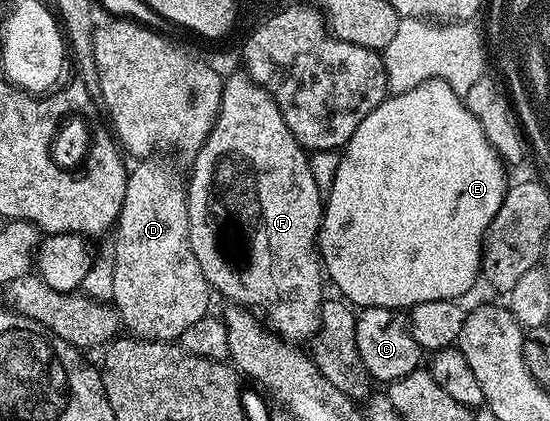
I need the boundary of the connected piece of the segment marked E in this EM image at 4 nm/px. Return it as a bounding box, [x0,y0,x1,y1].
[316,78,508,312]

